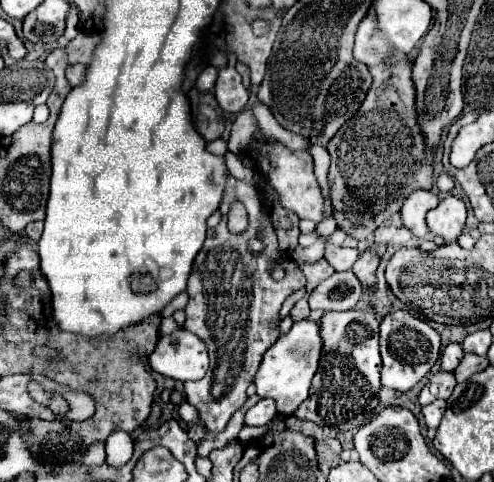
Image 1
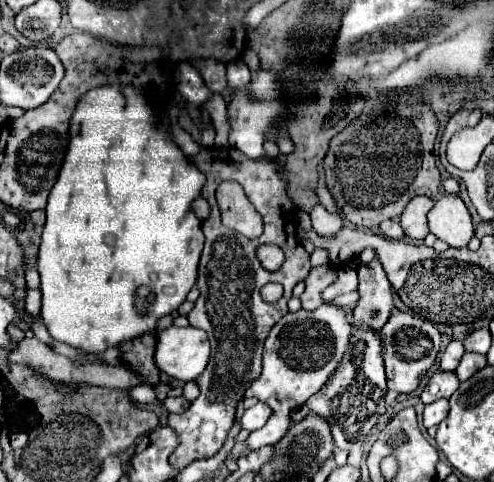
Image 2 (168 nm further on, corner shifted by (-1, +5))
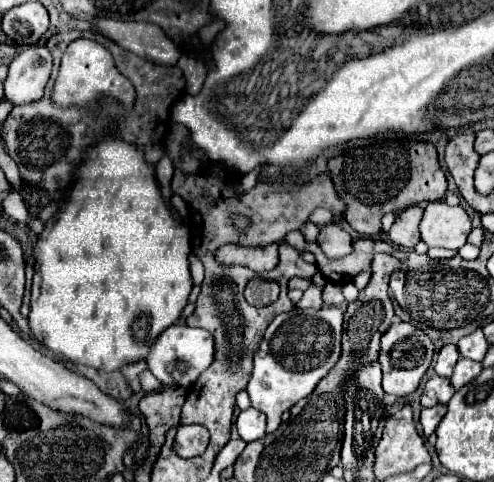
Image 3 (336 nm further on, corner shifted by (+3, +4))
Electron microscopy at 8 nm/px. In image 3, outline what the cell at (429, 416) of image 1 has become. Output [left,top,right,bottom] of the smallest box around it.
[420,404,446,436]

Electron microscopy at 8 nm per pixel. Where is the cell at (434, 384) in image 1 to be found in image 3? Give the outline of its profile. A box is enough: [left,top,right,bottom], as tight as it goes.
[422,376,454,406]

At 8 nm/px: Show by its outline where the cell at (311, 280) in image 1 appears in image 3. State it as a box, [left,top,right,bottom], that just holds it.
[296,282,322,308]

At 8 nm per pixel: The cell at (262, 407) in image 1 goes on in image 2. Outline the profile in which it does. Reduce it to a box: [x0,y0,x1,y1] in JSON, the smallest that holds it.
[240,401,272,431]

